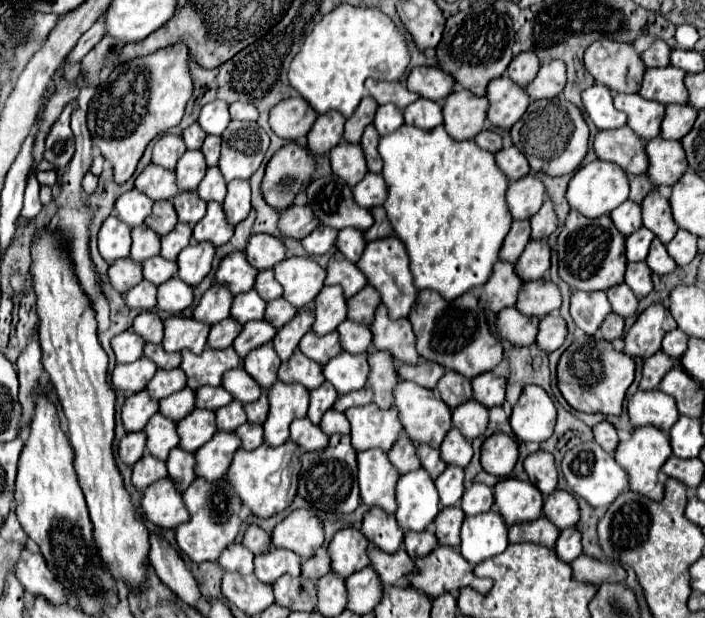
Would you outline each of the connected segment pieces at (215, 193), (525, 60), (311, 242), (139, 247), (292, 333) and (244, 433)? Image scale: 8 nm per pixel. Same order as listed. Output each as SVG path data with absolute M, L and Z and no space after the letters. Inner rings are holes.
M217 167L207 169L207 175L203 177L197 193L203 201L219 201L221 203L225 199L227 183L225 183L225 179Z
M523 51L517 57L513 57L513 61L509 65L509 77L517 85L527 87L531 83L531 79L537 75L539 67L541 67L539 57L533 51Z
M317 227L313 233L309 233L301 243L309 255L323 255L331 251L337 243L337 229L331 227Z
M145 223L133 229L133 245L131 245L131 257L139 263L143 263L149 257L159 255L159 235L147 227Z
M303 309L287 325L283 325L283 329L277 331L277 335L273 337L273 347L281 357L281 361L287 361L291 357L301 337L311 329L313 321L315 321L315 313L311 309Z
M243 423L239 429L237 429L241 441L243 441L243 449L251 451L251 449L257 449L261 443L263 443L263 427L257 425L257 423Z

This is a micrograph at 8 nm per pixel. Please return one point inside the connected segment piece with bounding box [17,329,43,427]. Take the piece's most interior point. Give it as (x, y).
(29, 368)

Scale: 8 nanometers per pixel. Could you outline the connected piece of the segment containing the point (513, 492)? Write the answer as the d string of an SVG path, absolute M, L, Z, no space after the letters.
M515 477L503 479L493 487L495 505L507 525L539 519L543 513L543 495L531 481Z

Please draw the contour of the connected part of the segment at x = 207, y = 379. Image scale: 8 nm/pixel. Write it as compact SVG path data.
M233 347L227 349L205 349L201 355L195 355L189 349L181 351L183 363L181 369L187 375L187 387L199 389L203 385L221 385L225 371L241 367L243 359Z

